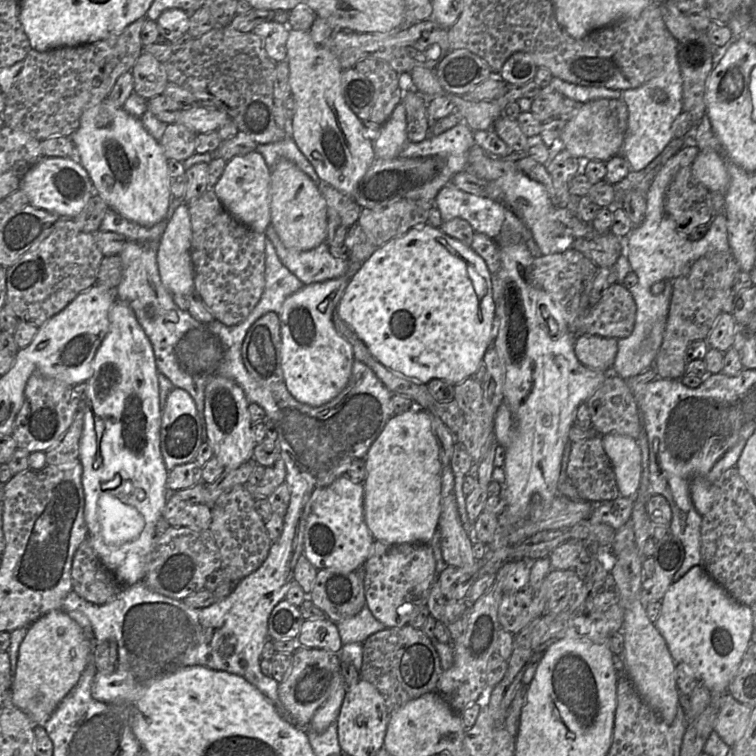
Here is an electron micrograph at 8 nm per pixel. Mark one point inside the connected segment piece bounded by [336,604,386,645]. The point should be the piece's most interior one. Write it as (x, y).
(357, 629)

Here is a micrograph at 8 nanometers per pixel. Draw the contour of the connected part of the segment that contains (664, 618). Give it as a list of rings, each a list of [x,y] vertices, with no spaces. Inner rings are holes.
[[[697,565],[692,567],[678,581],[671,583],[664,597],[661,600],[660,615],[654,625],[664,638],[669,649],[669,652],[675,663],[686,664],[690,668],[690,670],[694,673],[694,675],[697,677],[698,681],[702,681],[711,692],[728,693],[727,688],[731,681],[733,680],[733,678],[735,677],[739,665],[741,663],[742,657],[746,652],[748,646],[752,642],[751,638],[754,628],[752,623],[752,612],[749,606],[741,604],[734,600],[723,587],[721,587],[716,581],[714,581],[709,576],[709,574],[705,571],[705,569],[701,565]]]

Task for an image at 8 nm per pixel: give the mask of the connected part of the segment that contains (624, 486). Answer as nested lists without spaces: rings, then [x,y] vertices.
[[[610,433],[602,436],[604,450],[616,476],[620,496],[634,497],[640,488],[642,455],[637,440]]]

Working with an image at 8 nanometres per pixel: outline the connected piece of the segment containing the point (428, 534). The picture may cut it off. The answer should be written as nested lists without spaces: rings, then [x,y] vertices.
[[[414,406],[402,414],[394,415],[370,446],[365,467],[364,517],[374,540],[387,544],[430,544],[441,515],[442,478],[442,464],[432,433],[430,413]]]

